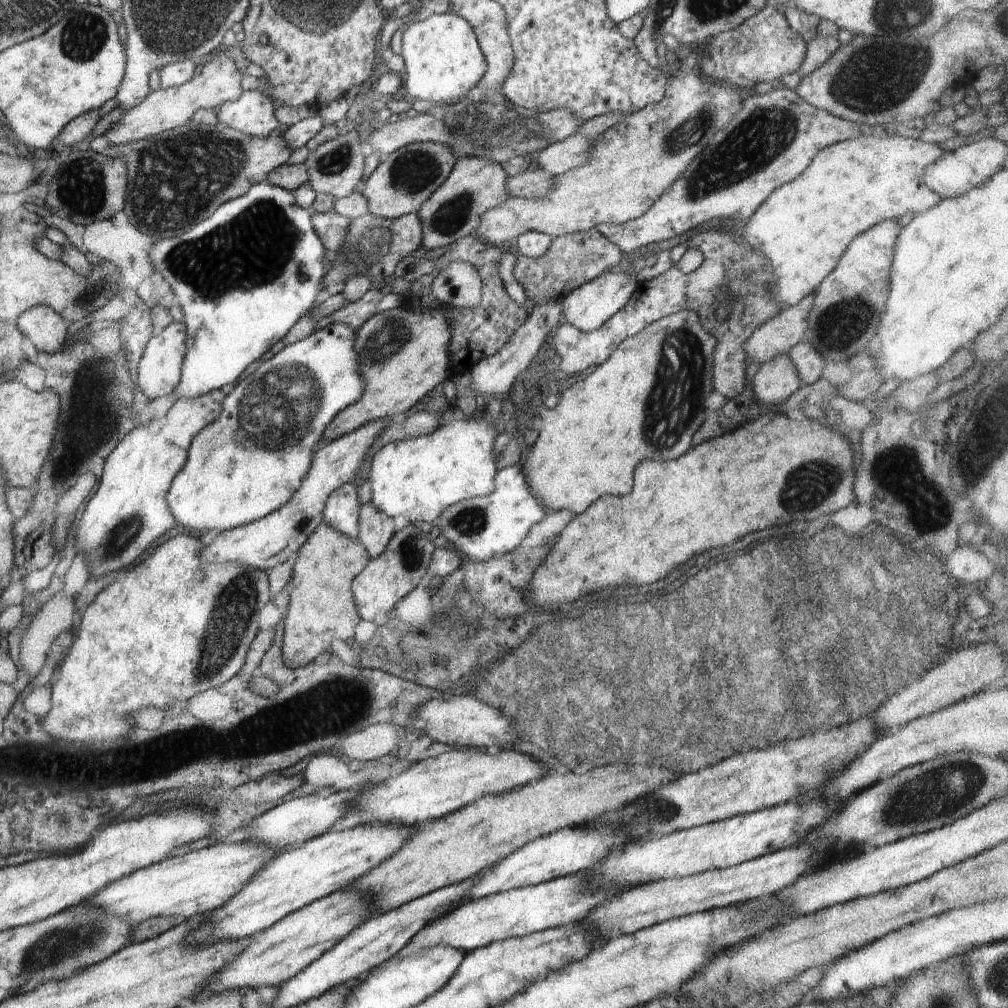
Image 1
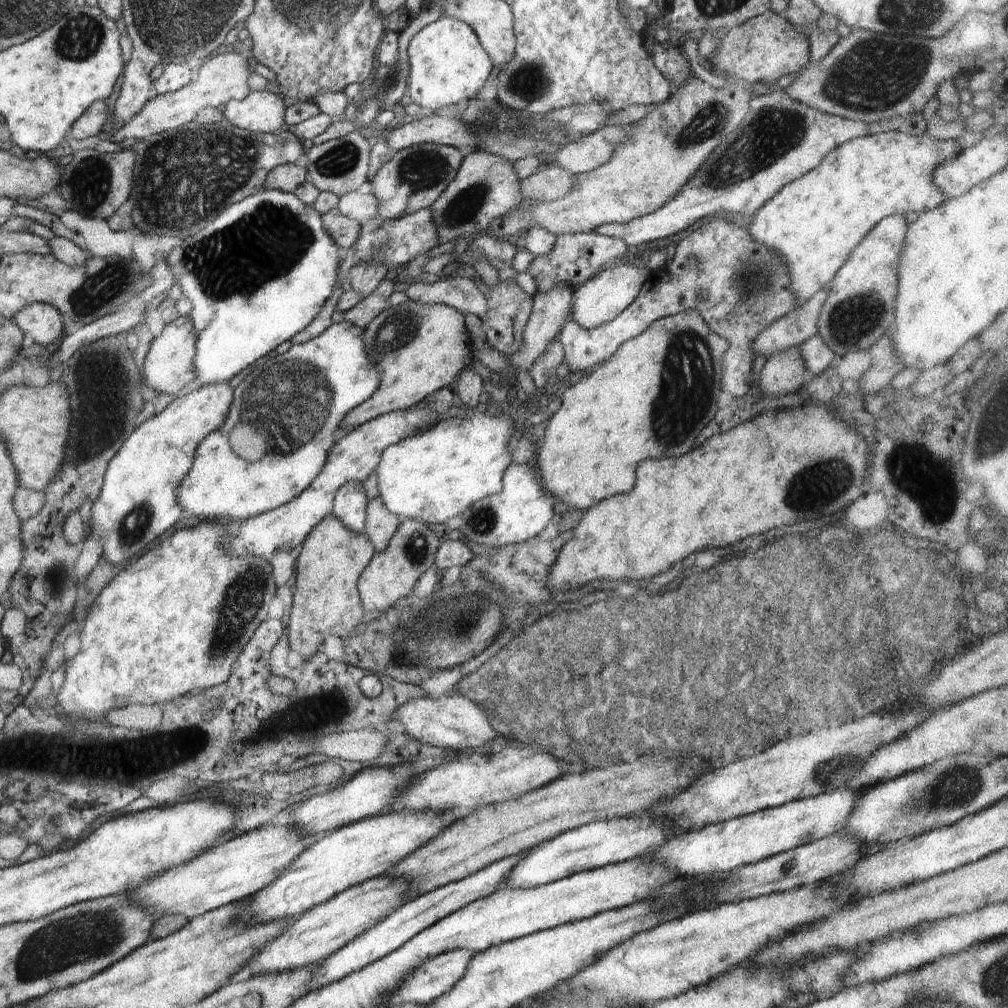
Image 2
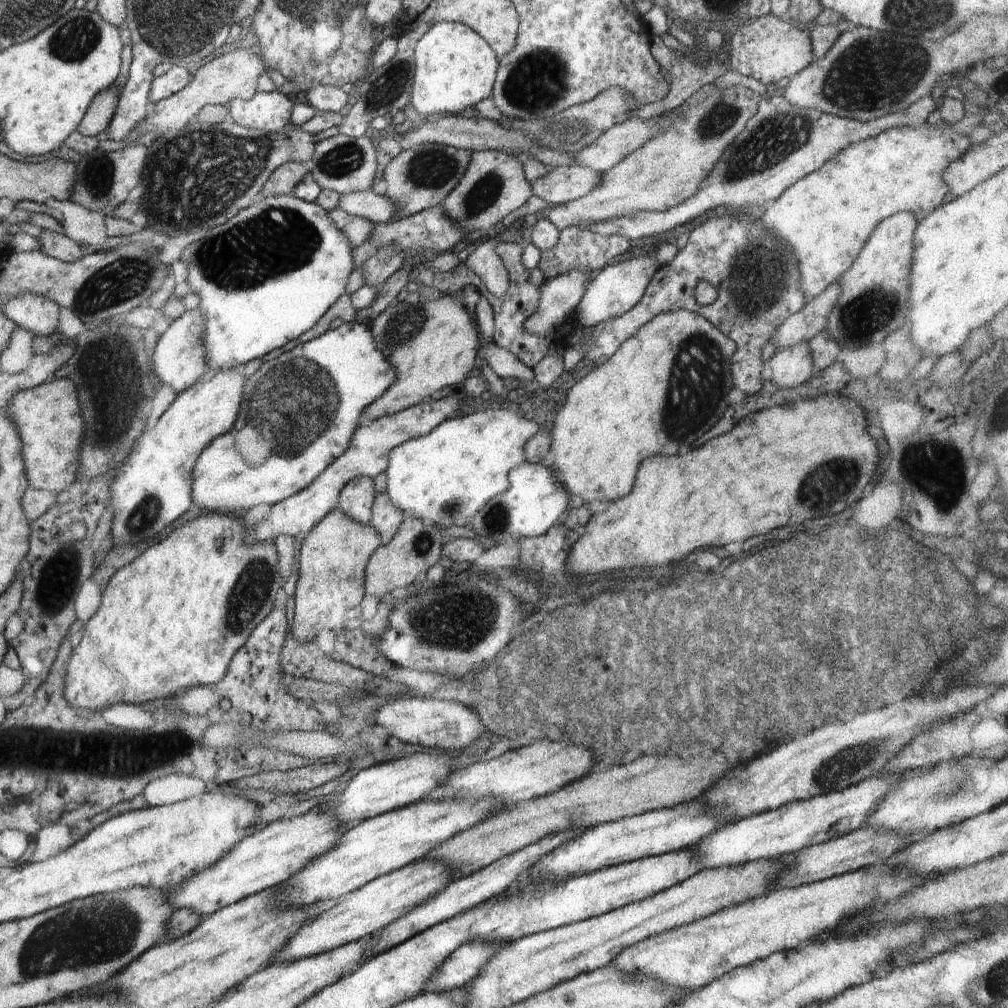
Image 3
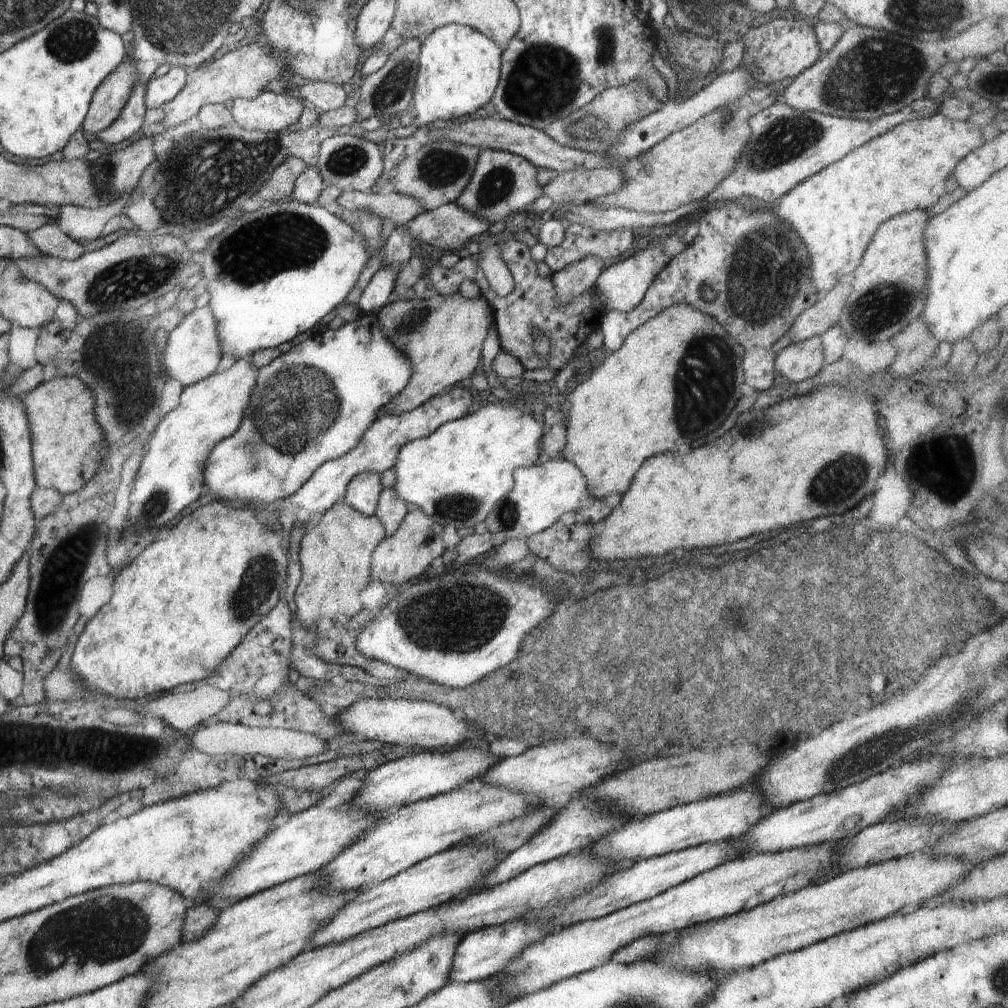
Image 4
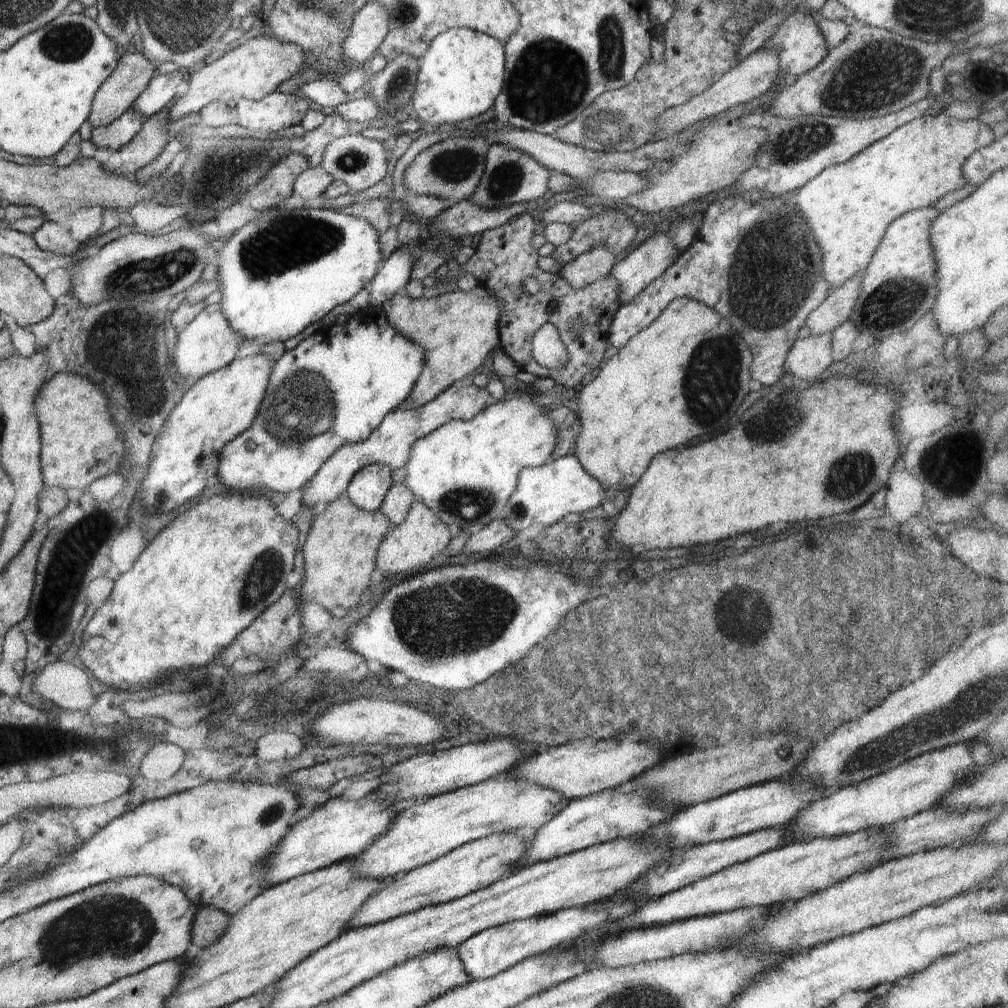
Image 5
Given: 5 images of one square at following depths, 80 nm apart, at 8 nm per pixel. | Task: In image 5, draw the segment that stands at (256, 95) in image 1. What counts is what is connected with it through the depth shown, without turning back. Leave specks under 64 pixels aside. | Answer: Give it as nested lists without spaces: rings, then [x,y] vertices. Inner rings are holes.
[[[276,90],[259,101],[240,100],[236,110],[240,126],[270,133],[300,124],[310,107],[304,97]]]

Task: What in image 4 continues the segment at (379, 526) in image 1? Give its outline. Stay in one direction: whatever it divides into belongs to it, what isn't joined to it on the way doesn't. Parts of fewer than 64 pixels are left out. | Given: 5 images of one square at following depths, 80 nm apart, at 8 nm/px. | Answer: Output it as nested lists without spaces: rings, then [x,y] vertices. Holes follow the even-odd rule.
[[[394,487],[382,489],[375,515],[384,523],[387,536],[394,534],[404,520],[410,506],[401,499]]]

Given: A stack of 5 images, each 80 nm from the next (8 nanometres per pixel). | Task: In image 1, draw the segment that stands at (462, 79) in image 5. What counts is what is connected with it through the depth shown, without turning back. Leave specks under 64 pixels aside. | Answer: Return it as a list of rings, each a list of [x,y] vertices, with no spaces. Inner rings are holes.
[[[450,12],[416,21],[402,36],[406,82],[403,92],[412,99],[430,102],[458,102],[468,90],[478,85],[487,69],[487,60],[479,47],[473,28],[464,18]]]

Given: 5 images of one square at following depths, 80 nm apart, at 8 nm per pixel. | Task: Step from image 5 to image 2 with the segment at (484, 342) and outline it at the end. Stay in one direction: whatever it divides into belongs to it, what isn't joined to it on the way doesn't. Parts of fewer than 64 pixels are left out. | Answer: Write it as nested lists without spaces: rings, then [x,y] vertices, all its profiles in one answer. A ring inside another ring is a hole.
[[[408,300],[395,307],[391,306],[380,312],[364,329],[364,332],[363,341],[368,349],[368,356],[381,372],[381,383],[366,402],[353,408],[345,415],[341,425],[344,431],[360,426],[383,414],[414,407],[426,396],[440,390],[440,388],[454,387],[456,378],[461,374],[461,371],[474,362],[470,338],[465,325],[465,316],[456,308],[444,303],[429,305]]]

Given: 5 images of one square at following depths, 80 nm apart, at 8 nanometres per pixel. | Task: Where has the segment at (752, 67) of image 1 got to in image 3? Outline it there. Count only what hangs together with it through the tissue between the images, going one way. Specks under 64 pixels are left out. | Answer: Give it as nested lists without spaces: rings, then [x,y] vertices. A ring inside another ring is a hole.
[[[771,12],[754,22],[748,21],[745,26],[738,27],[731,37],[728,53],[731,70],[755,78],[766,86],[798,74],[814,60],[808,27],[779,18]]]

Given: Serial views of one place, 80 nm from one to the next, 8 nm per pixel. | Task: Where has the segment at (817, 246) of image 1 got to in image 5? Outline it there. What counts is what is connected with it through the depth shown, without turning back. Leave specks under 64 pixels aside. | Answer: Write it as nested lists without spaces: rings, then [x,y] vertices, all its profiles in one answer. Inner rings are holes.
[[[946,112],[936,116],[923,116],[898,127],[845,163],[825,168],[820,172],[820,176],[816,176],[804,188],[798,190],[794,202],[808,218],[808,224],[822,246],[826,280],[834,288],[838,288],[858,270],[865,270],[890,222],[902,216],[904,212],[934,205],[938,198],[952,190],[960,190],[967,182],[962,172],[964,161],[973,152],[992,144],[992,141],[992,129],[983,121],[960,120]]]

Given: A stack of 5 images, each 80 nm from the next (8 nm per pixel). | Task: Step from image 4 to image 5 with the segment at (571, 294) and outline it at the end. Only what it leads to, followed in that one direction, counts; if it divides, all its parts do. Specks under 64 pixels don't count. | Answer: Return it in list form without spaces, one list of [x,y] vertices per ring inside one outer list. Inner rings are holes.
[[[596,246],[564,263],[558,273],[572,288],[584,288],[611,272],[616,255],[610,247]]]

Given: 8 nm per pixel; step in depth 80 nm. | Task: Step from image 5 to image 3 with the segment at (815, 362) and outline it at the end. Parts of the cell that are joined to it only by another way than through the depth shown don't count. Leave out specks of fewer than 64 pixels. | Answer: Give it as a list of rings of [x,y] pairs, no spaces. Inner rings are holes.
[[[809,341],[778,350],[768,364],[772,370],[771,381],[780,388],[796,387],[810,380],[817,369]]]

